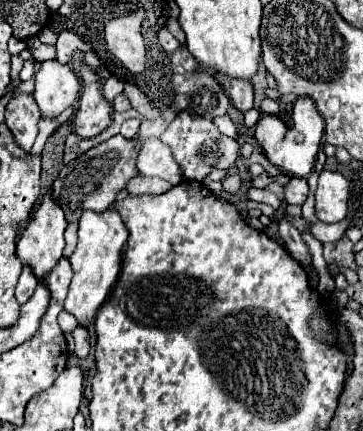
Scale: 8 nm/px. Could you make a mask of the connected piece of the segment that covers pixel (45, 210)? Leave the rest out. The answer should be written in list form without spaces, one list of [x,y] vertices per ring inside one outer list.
[[[44,195],[44,199],[42,199],[40,207],[36,209],[34,217],[24,227],[24,231],[22,231],[20,239],[18,239],[18,251],[16,251],[20,263],[24,267],[30,265],[34,277],[38,277],[38,279],[46,277],[46,273],[50,273],[50,269],[54,269],[54,265],[58,265],[58,261],[62,259],[66,225],[68,225],[68,221],[64,219],[64,211],[52,201],[50,195]]]

